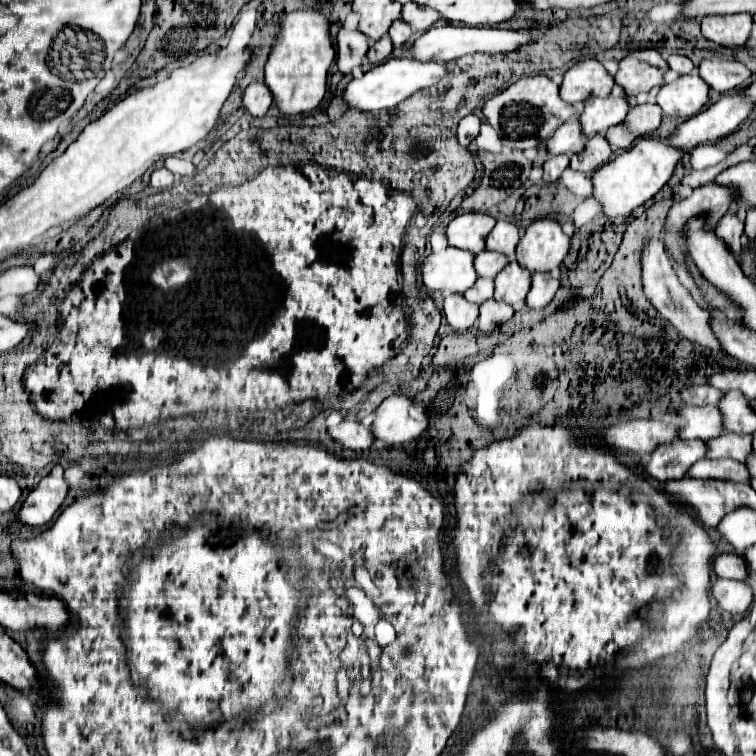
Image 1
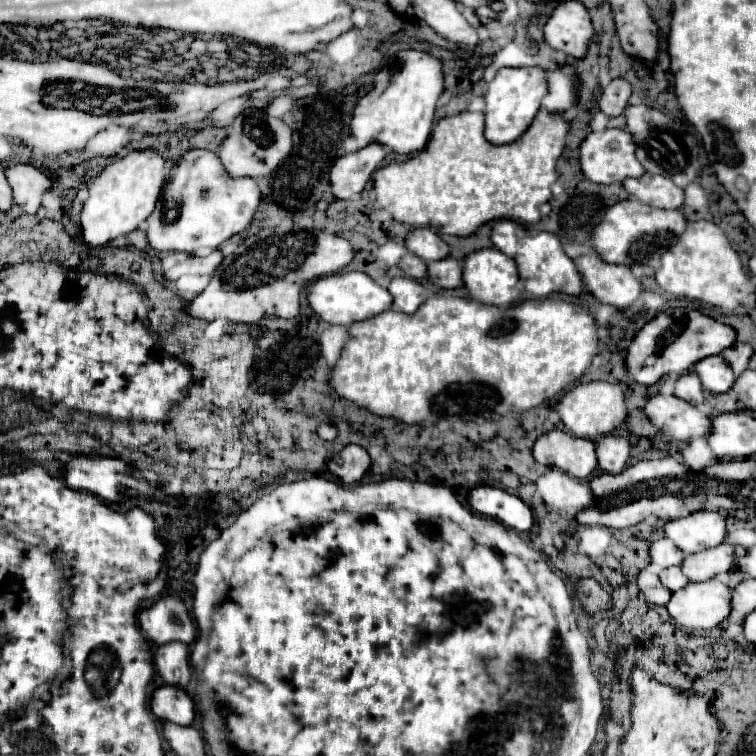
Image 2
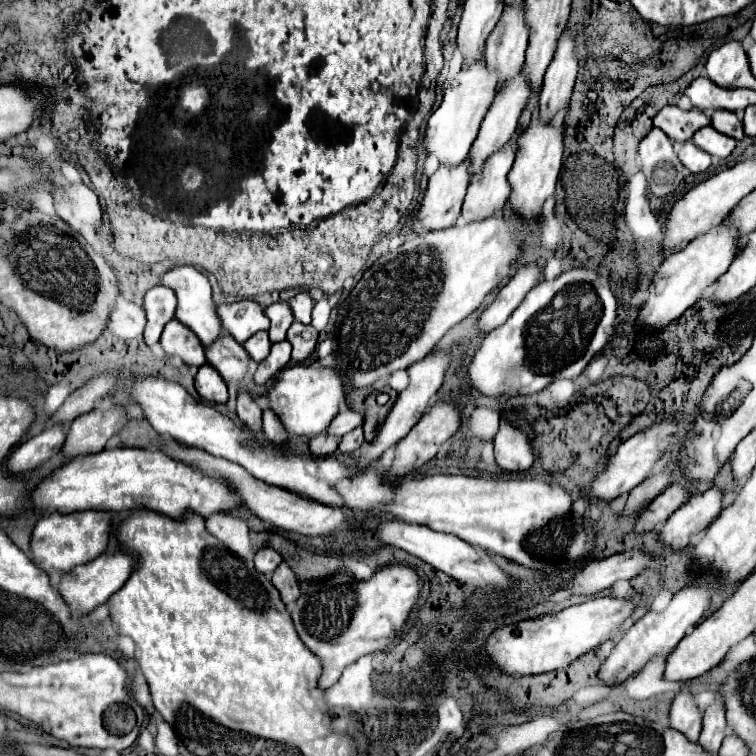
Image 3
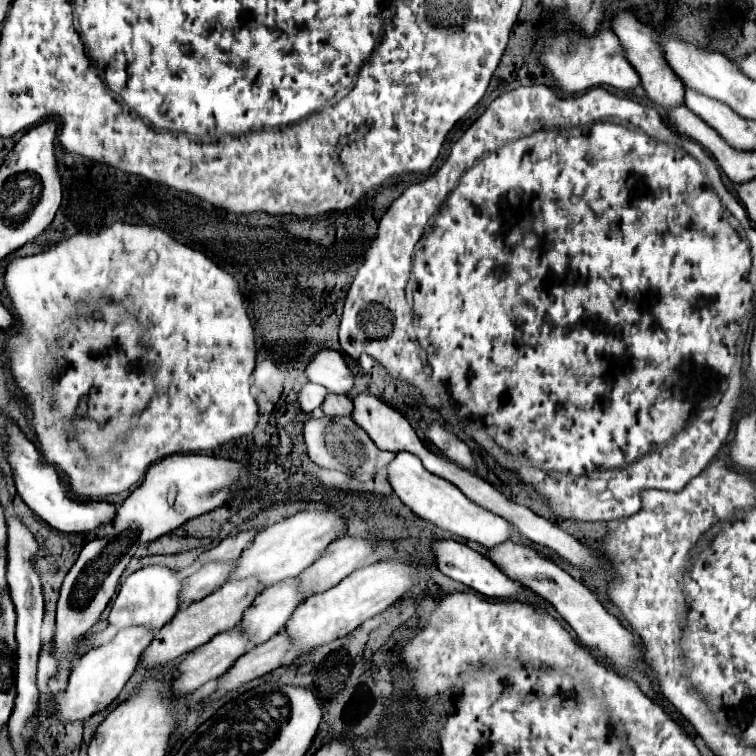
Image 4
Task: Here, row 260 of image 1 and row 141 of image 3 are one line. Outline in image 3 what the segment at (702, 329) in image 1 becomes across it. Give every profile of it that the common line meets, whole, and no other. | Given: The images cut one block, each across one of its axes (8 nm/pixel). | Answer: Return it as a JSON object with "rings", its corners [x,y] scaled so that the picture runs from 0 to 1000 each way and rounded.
{"rings":[[[862,169],[847,188],[849,228],[868,259],[881,259],[897,249],[907,225],[889,198],[889,185],[873,172]]]}

